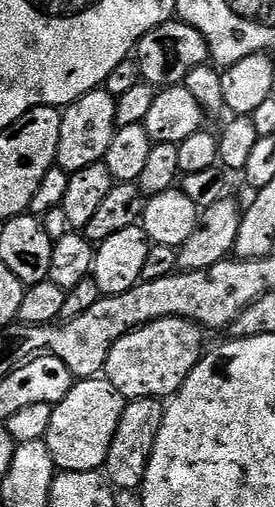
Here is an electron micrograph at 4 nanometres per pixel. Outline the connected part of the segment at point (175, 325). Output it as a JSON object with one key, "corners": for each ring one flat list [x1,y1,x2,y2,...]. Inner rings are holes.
{"corners":[[162,318,149,324,143,324,141,328,127,332,125,336,118,338,118,342,114,342,114,346,110,346,110,354,106,354,104,363,103,379,108,380,110,386,114,386,114,390,118,390,118,394,124,396,125,401,171,398,186,382,186,378,200,361,200,357,205,351,203,335,205,336,205,333,200,325,182,318]]}

